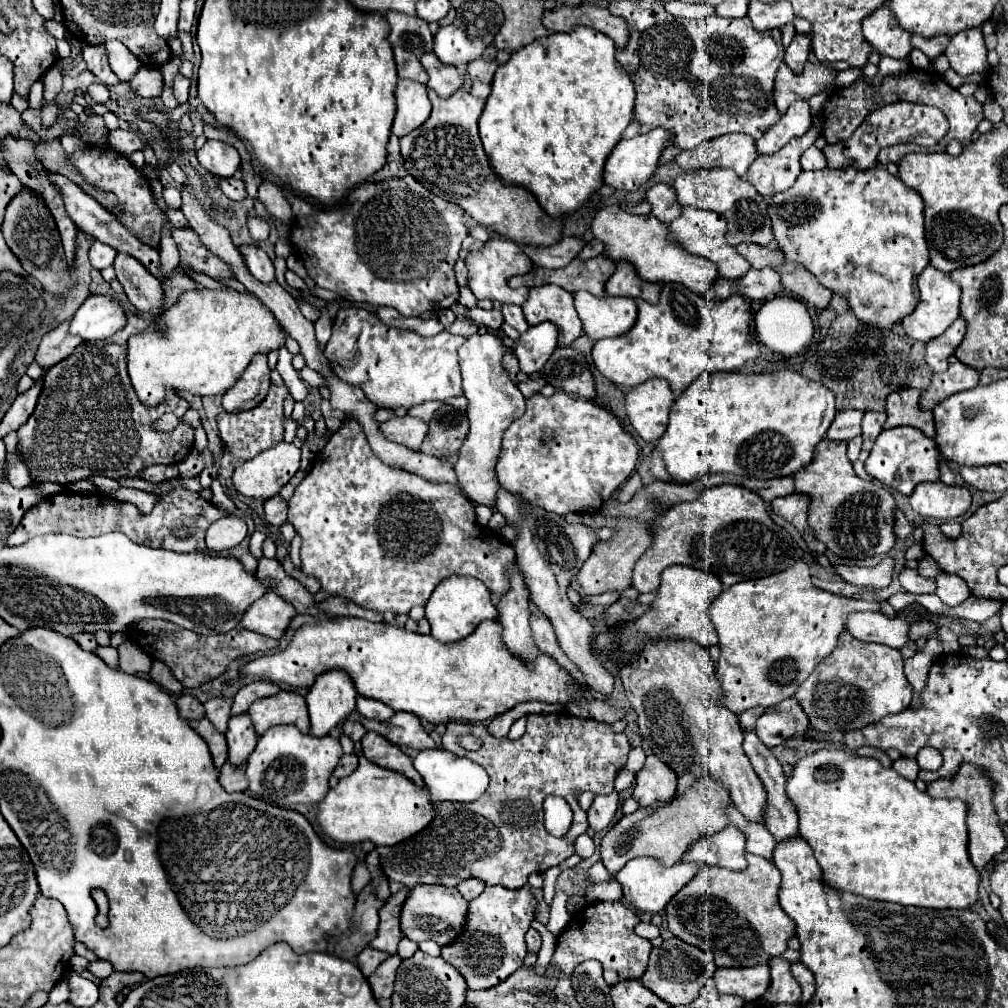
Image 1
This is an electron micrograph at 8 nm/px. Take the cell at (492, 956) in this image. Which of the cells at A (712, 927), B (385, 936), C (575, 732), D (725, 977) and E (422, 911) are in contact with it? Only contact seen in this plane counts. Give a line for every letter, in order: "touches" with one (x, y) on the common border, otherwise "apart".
A: apart
B: apart
C: touches (505, 886)
D: apart
E: touches (462, 925)

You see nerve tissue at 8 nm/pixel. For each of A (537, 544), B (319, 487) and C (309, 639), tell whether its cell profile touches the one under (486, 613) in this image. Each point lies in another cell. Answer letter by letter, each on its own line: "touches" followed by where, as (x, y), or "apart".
A: apart
B: touches (459, 575)
C: touches (462, 638)

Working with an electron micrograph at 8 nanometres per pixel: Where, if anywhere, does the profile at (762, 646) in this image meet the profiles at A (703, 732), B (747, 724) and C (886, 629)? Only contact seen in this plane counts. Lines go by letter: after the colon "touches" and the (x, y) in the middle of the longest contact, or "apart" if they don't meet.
A: touches (722, 693)
B: touches (751, 708)
C: touches (858, 611)

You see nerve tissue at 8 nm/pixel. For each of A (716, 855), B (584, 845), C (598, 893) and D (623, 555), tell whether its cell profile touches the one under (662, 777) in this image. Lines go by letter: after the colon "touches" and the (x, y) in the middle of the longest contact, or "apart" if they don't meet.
A: apart
B: apart
C: apart
D: apart

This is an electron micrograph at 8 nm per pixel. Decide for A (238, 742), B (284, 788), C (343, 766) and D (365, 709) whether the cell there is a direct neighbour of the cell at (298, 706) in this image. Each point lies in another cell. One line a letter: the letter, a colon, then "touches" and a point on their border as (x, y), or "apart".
A: touches (253, 724)
B: touches (285, 724)
C: apart
D: apart

